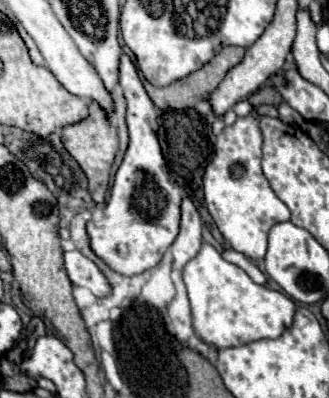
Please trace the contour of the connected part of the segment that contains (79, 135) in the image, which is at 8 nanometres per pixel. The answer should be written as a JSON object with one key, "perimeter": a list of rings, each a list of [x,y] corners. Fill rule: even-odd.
{"perimeter":[[[88,102],[88,108],[90,108],[88,118],[62,128],[62,142],[64,142],[66,150],[74,156],[74,160],[86,172],[88,184],[90,184],[90,194],[92,194],[94,202],[104,202],[104,196],[106,196],[106,190],[108,190],[110,168],[112,168],[114,156],[116,156],[116,150],[118,150],[118,134],[116,134],[116,128],[110,122],[106,110],[100,104]]]}

